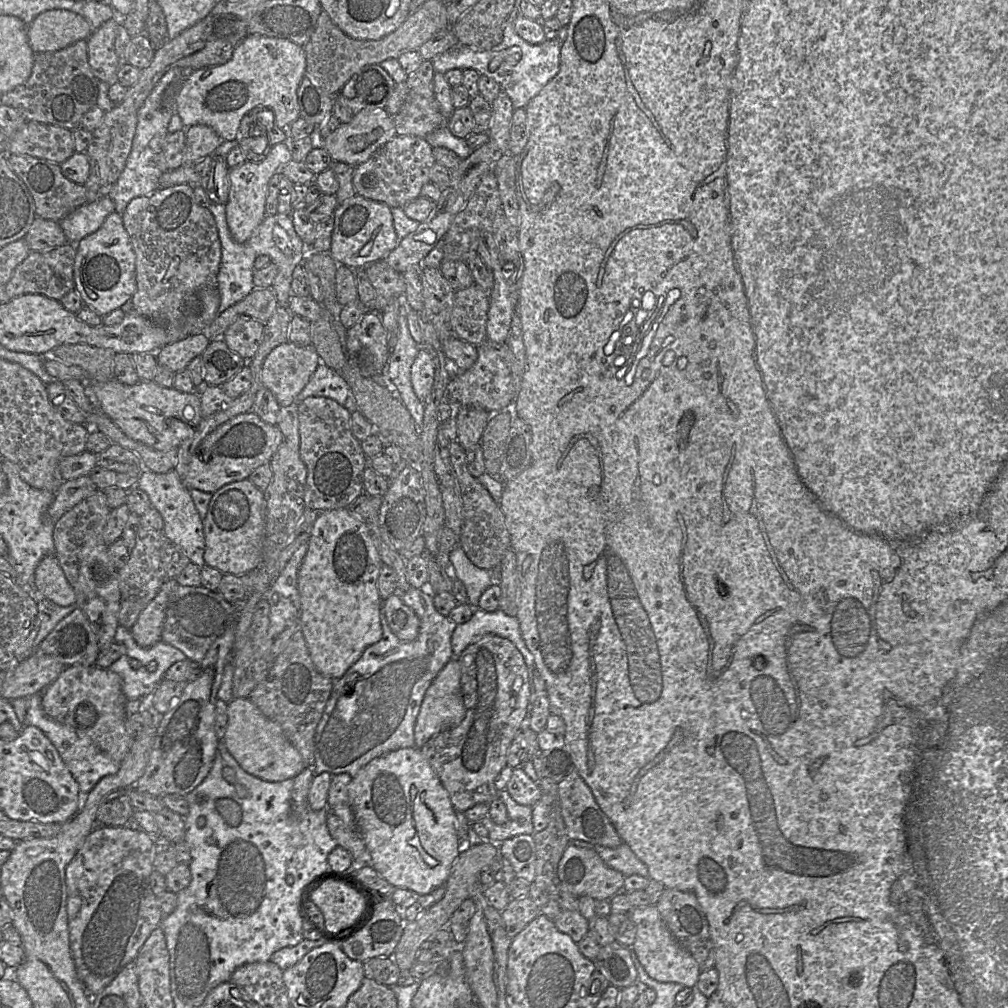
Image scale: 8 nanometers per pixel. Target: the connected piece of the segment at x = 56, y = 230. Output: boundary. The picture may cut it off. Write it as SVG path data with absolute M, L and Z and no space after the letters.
M38 216L34 219L24 239L31 251L49 251L67 243L59 222Z

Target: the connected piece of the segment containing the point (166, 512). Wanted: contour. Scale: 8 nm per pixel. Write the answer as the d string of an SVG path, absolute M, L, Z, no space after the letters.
M143 470L138 478L136 487L148 495L152 507L161 514L164 522L162 532L167 539L179 546L192 563L200 568L204 566L205 541L203 519L195 507L190 489L183 484L176 471L154 473L150 470Z

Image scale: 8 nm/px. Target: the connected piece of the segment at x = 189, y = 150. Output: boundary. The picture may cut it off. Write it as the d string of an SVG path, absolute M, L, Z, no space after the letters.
M197 124L186 128L186 164L195 164L206 156L212 156L223 140L208 125Z

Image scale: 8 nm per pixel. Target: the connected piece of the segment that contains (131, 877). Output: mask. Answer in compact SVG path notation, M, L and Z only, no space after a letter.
M130 823L129 826L97 825L87 835L83 842L83 845L77 851L76 855L65 869L67 886L67 917L70 946L78 977L85 985L85 988L90 994L90 997L101 992L117 977L117 975L127 964L136 960L139 950L141 949L147 938L150 936L152 931L161 924L163 920L164 914L161 910L158 897L154 894L150 886L150 875L154 870L152 865L153 846L154 837L149 835L144 830L140 829L134 823Z

